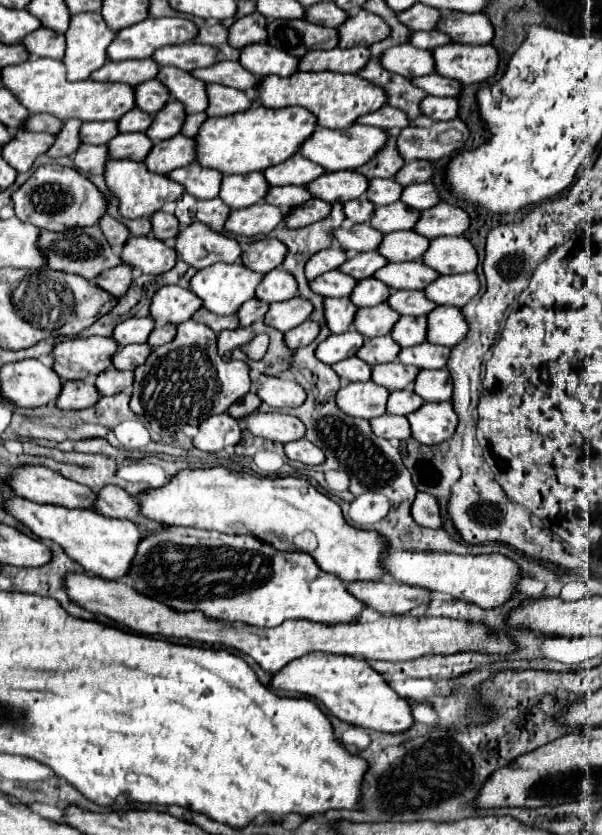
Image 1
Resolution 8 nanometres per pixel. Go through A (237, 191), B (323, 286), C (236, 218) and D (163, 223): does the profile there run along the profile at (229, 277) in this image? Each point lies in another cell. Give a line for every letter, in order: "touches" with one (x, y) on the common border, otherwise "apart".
A: apart
B: apart
C: apart
D: apart

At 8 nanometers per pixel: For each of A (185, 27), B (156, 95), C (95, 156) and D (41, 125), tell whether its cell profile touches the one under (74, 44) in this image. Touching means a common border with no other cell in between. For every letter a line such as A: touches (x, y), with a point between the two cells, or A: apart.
A: touches (109, 45)
B: apart
C: apart
D: apart

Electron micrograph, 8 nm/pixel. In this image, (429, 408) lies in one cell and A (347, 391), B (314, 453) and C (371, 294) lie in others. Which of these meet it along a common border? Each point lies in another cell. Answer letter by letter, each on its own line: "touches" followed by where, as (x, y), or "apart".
A: apart
B: apart
C: apart

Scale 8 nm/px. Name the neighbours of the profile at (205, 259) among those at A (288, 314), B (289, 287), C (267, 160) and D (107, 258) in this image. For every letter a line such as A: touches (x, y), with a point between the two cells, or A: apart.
A: apart
B: apart
C: apart
D: apart

